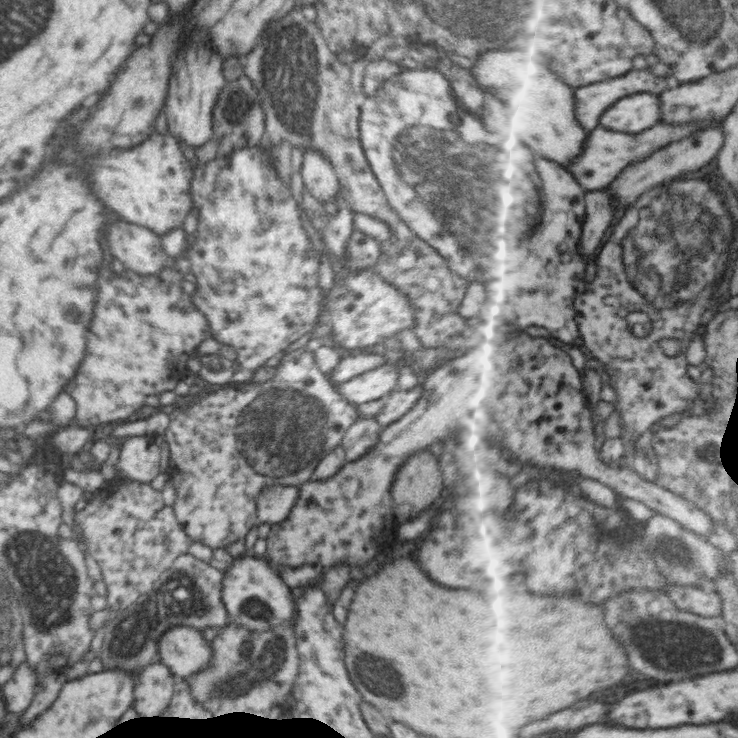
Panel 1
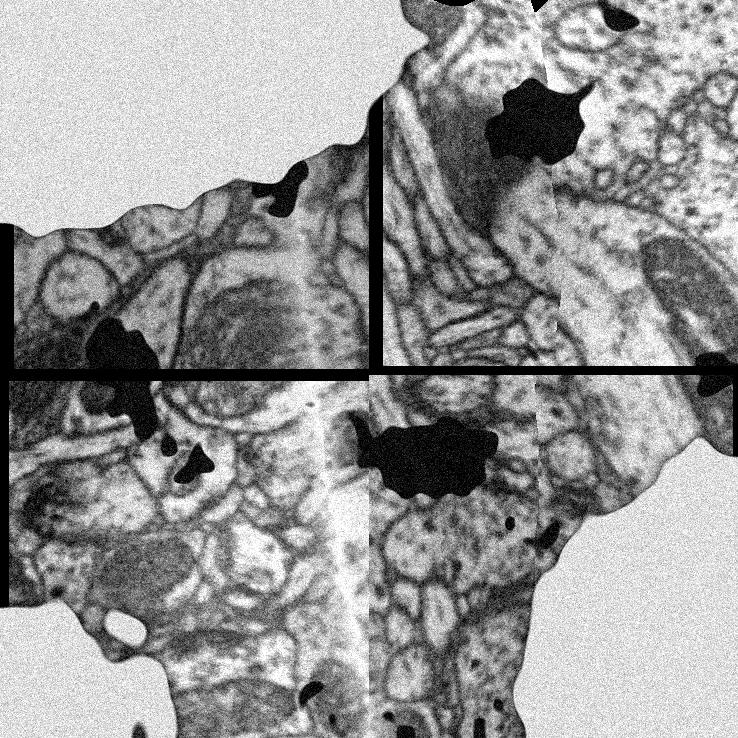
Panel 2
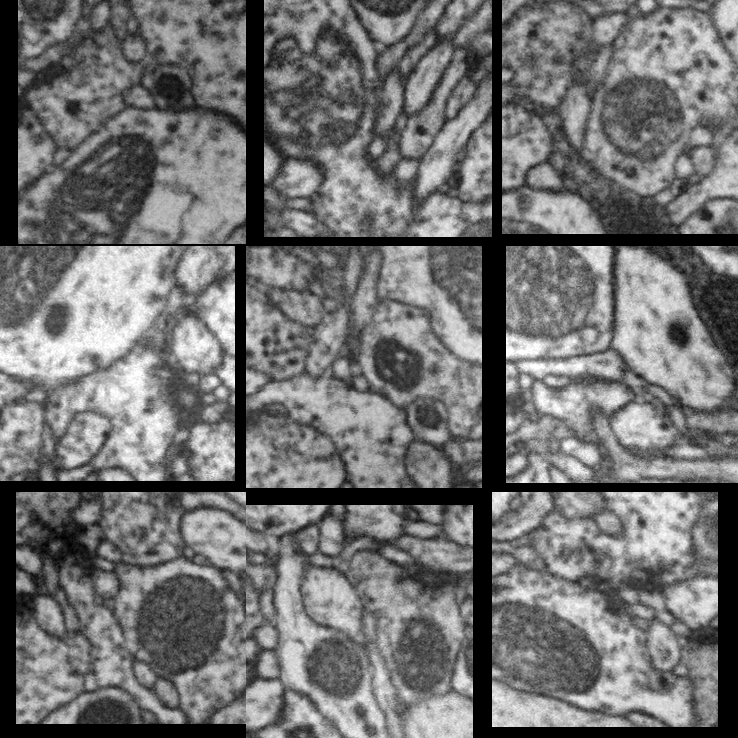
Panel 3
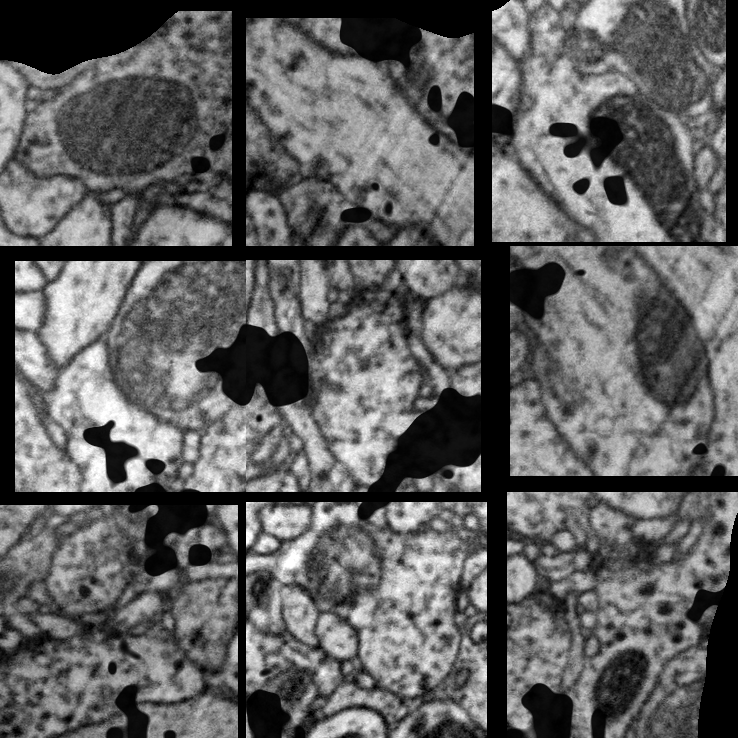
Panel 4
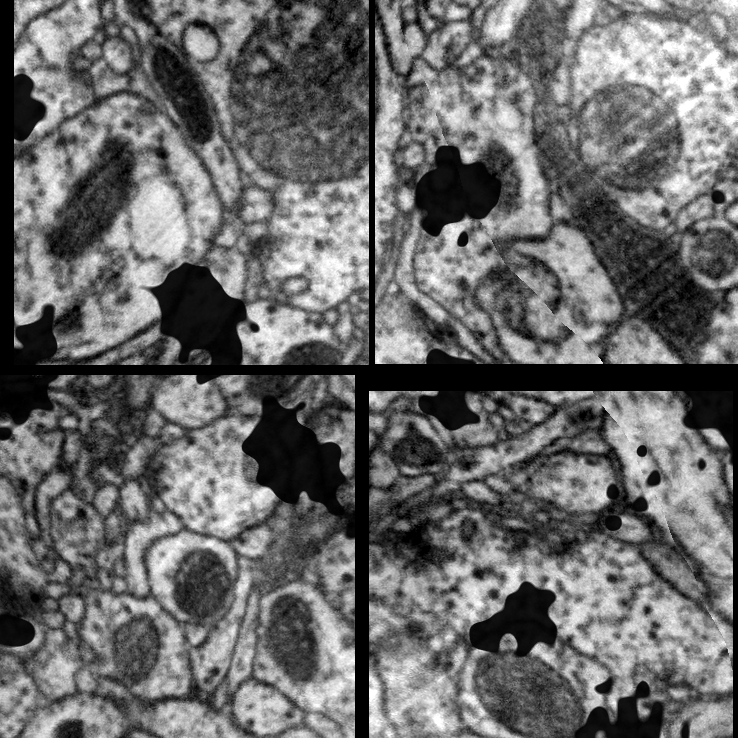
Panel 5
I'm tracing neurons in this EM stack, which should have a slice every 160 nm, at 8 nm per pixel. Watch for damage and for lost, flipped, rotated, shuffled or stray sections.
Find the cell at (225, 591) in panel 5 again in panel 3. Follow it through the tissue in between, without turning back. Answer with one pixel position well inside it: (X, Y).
(224, 540)

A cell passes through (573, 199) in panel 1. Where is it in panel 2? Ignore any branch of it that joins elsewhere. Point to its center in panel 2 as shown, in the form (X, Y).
(213, 453)

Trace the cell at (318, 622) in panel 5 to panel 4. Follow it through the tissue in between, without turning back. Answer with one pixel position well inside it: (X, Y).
(339, 641)

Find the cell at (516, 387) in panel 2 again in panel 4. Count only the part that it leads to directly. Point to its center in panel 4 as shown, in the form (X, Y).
(458, 326)

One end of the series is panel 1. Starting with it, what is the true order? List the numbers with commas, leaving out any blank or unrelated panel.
1, 4, 2, 3, 5

